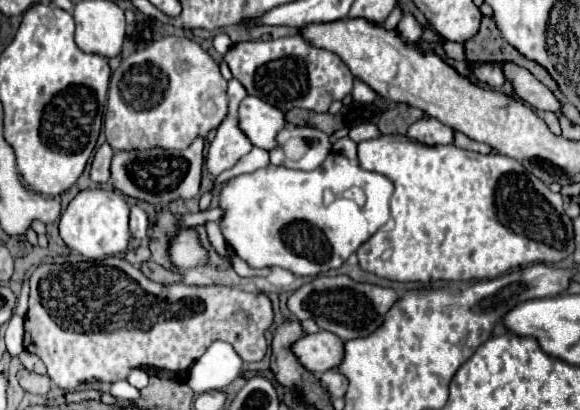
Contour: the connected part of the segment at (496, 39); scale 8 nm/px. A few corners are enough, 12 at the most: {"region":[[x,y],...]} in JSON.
{"region":[[492,18],[466,42],[468,62],[502,64],[506,60],[530,70],[562,100],[552,76],[524,58],[498,32]]}

